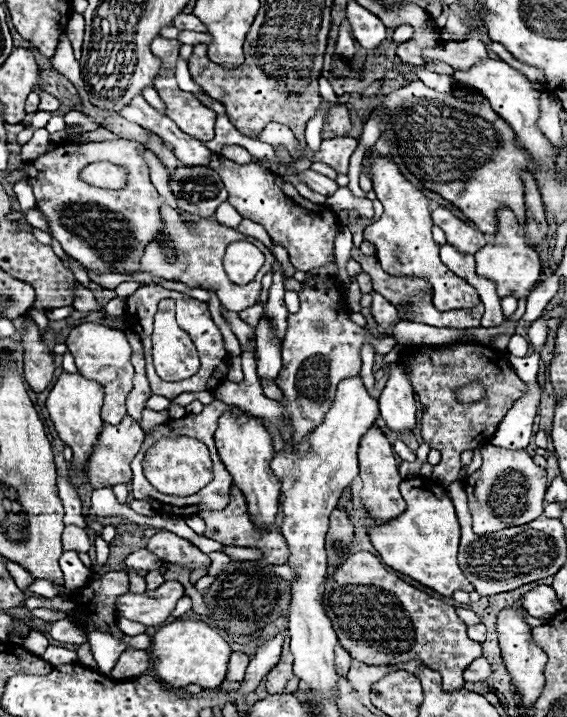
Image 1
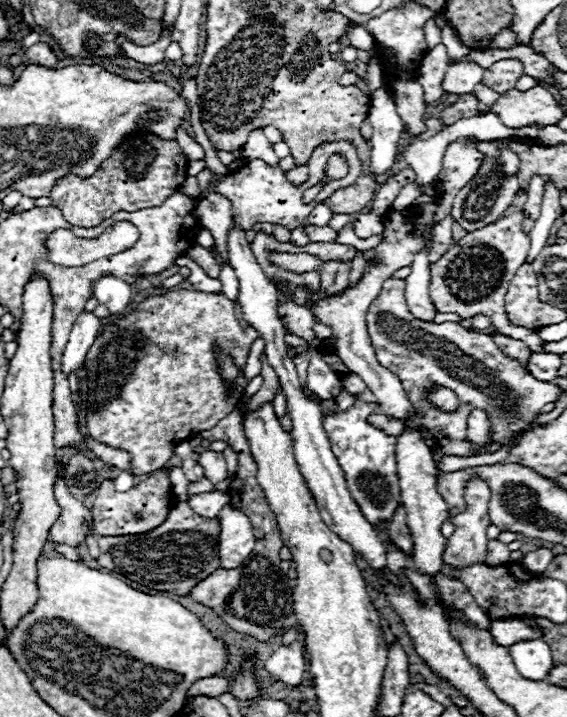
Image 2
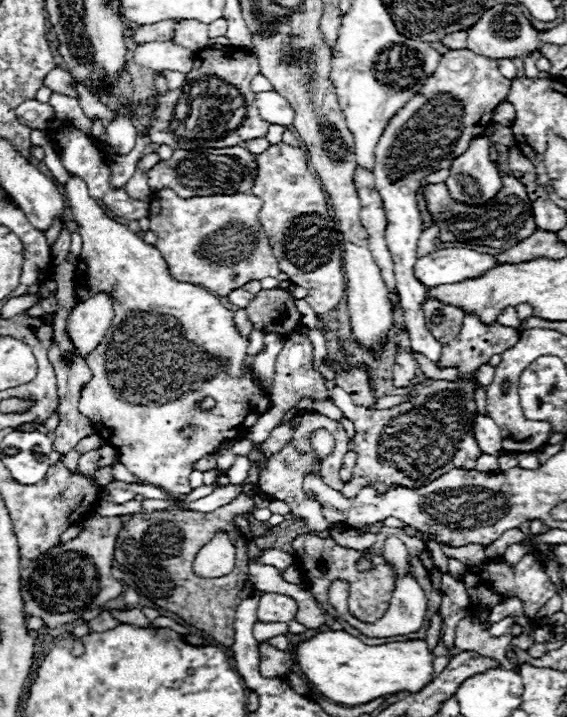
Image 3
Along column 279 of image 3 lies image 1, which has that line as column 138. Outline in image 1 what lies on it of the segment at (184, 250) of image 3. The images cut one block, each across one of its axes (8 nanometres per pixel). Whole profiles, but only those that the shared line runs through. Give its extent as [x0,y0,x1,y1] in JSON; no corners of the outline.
[134,204,274,312]

